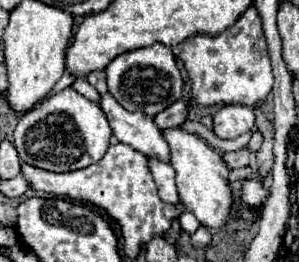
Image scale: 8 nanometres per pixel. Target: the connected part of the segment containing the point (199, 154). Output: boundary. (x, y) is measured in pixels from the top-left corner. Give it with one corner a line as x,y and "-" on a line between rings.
166,128
162,130
164,140
170,146
170,164
176,170
176,186
180,202
192,212
198,222
206,228
220,228
232,206
232,192
228,186
228,168
222,164
220,154
216,154
204,138
190,134
182,128

